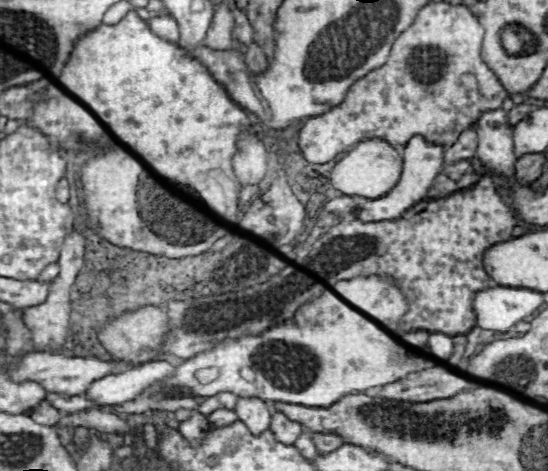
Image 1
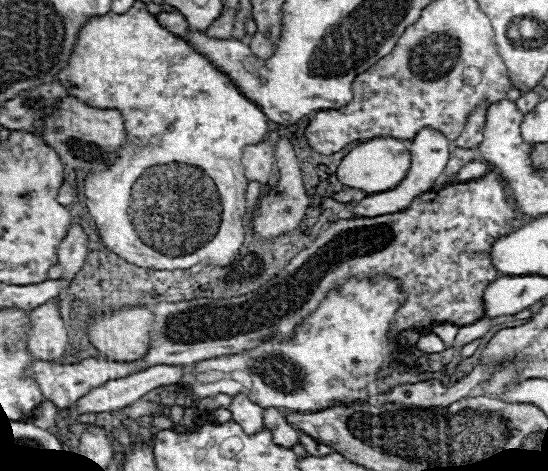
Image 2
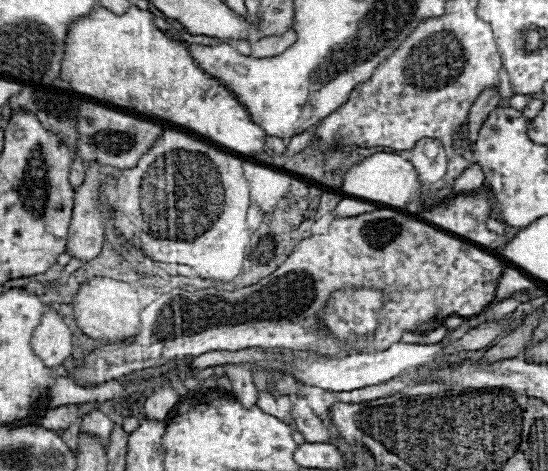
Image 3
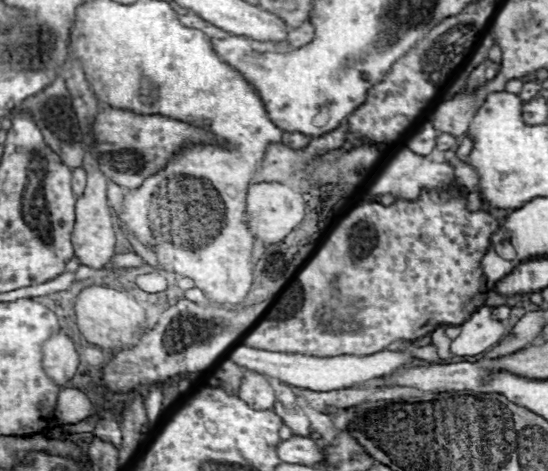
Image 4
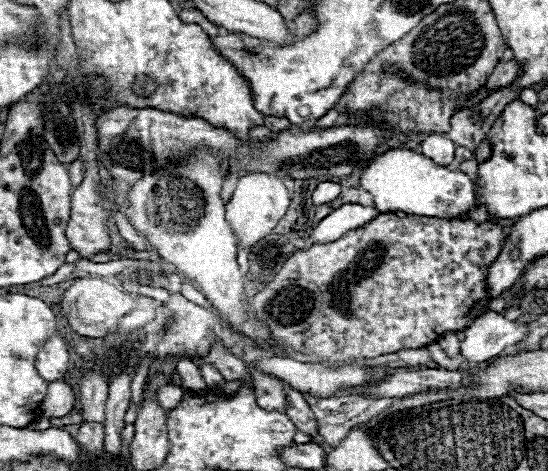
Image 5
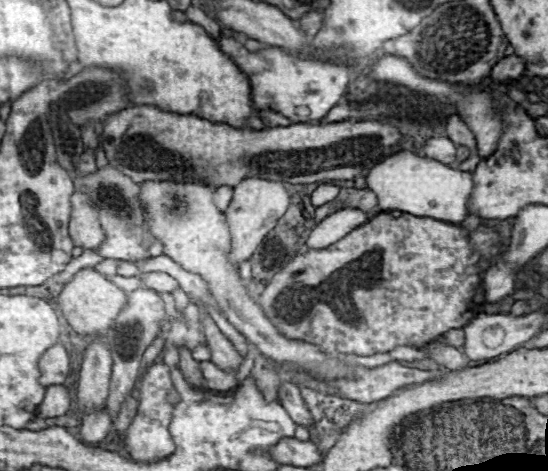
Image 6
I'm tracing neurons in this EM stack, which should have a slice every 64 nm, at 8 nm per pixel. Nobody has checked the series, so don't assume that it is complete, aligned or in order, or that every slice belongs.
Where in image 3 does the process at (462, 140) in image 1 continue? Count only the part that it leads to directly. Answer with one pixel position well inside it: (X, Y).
(488, 102)

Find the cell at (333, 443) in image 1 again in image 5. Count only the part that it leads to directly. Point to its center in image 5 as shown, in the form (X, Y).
(297, 410)

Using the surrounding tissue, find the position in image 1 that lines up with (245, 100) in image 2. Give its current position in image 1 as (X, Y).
(240, 108)

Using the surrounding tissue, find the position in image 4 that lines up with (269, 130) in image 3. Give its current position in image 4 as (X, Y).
(289, 128)

